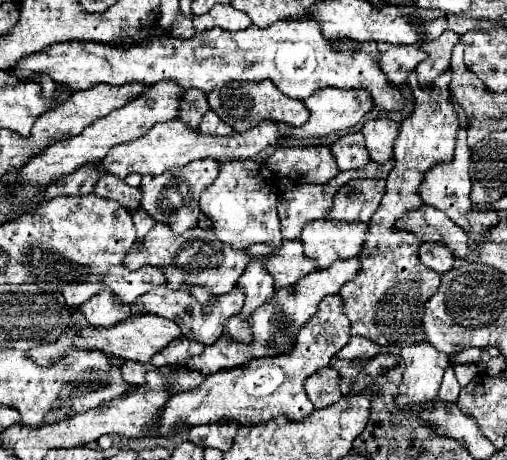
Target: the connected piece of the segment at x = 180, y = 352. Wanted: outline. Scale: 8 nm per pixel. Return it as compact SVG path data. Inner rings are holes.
M180 335L180 337L174 339L162 353L156 353L140 371L142 371L142 375L144 375L144 373L150 371L150 369L158 371L158 369L162 369L162 367L168 367L170 363L174 365L174 363L178 363L178 361L186 361L190 355L191 357L200 355L204 347L203 344L190 341L190 339L186 339L184 335ZM192 345L196 345L196 347L192 347Z

